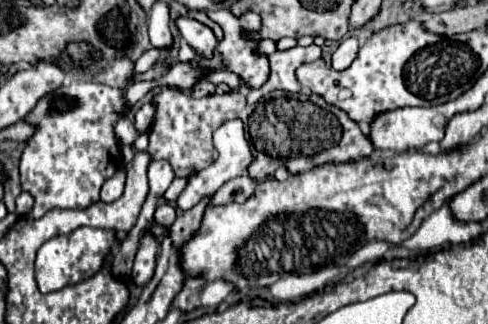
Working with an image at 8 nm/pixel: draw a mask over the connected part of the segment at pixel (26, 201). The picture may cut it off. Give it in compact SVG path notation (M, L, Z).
M23 191L23 193L17 197L17 215L27 215L27 213L31 211L33 203L35 203L33 195L27 193L27 191Z

